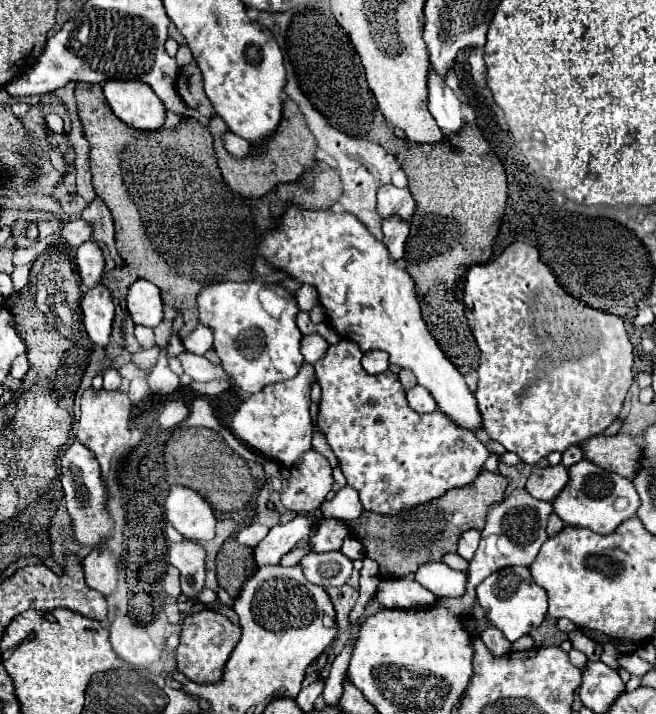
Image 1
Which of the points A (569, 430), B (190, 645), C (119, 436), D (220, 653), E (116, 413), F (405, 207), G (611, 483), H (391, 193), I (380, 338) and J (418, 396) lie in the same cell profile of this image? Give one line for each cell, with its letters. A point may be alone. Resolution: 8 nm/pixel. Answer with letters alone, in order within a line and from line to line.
A
B D
C E
F H
G
I
J

